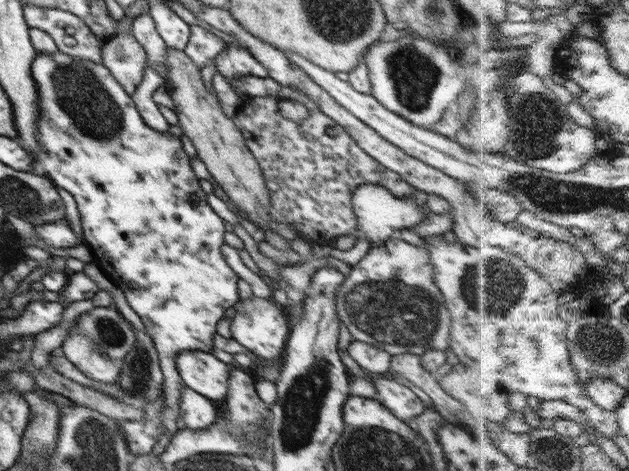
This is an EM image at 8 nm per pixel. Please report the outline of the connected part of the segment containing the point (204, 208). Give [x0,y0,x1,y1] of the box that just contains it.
[31,51,240,434]

